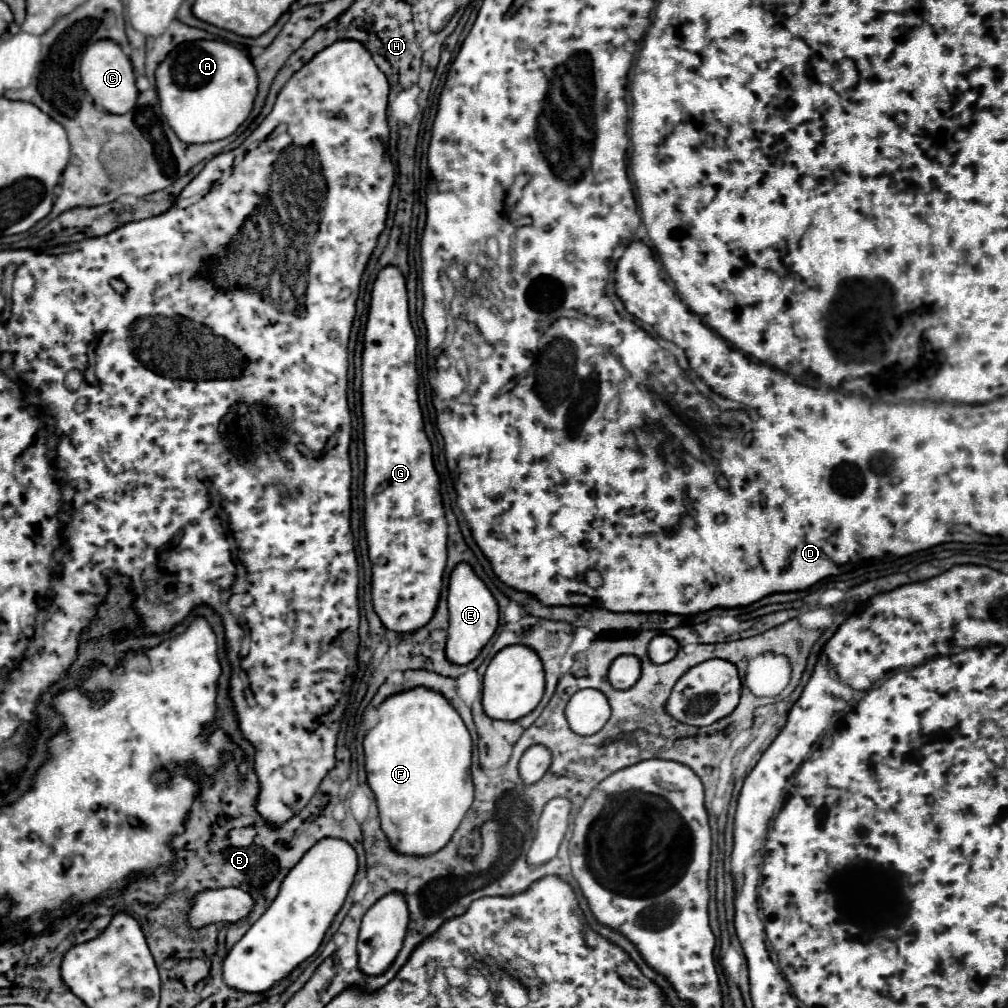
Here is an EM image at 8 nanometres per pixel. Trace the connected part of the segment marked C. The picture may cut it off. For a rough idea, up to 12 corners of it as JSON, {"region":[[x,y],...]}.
{"region":[[92,43],[82,85],[122,115],[136,105],[134,67],[118,43]]}

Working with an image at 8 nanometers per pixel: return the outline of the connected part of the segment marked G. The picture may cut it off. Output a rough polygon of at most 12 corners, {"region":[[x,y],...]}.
{"region":[[406,281],[372,285],[364,527],[390,631],[434,615],[448,523]]}

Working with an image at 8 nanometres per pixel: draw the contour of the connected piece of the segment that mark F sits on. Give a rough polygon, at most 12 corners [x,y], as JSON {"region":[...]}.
{"region":[[428,687],[364,755],[382,829],[432,855],[472,805],[470,733]]}

